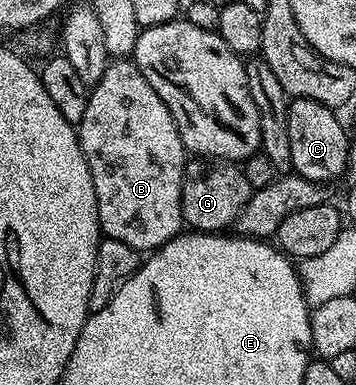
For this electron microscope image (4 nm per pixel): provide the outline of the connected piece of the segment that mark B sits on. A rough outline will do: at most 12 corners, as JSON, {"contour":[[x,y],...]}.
{"contour":[[130,58],[90,88],[79,144],[106,238],[184,230],[185,148]]}

